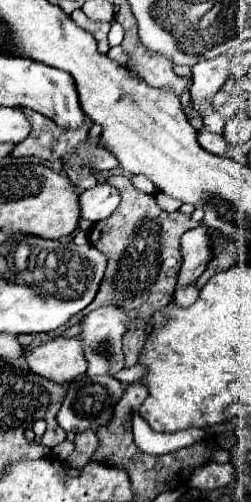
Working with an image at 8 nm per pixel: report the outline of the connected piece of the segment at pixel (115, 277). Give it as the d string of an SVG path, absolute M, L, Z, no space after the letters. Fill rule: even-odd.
M109 176L107 182L121 192L121 204L115 214L111 214L107 220L93 224L93 228L89 230L89 242L109 258L109 266L95 300L85 310L89 314L99 306L119 304L127 308L131 316L135 316L135 322L123 336L125 366L131 368L137 364L143 344L147 340L147 334L143 332L145 320L149 320L155 310L163 308L163 304L169 304L175 294L177 272L183 262L179 240L183 232L197 228L199 222L193 222L181 212L169 214L159 210L155 198L151 194L139 192L127 176Z

